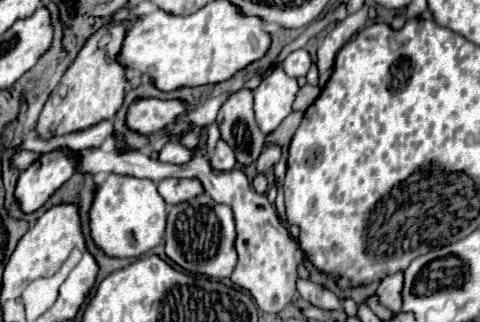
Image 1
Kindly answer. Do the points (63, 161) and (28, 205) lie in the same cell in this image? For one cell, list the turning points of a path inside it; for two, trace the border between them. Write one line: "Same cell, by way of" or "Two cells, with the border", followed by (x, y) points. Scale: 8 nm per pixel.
Same cell, by way of (42, 175), (37, 189)

